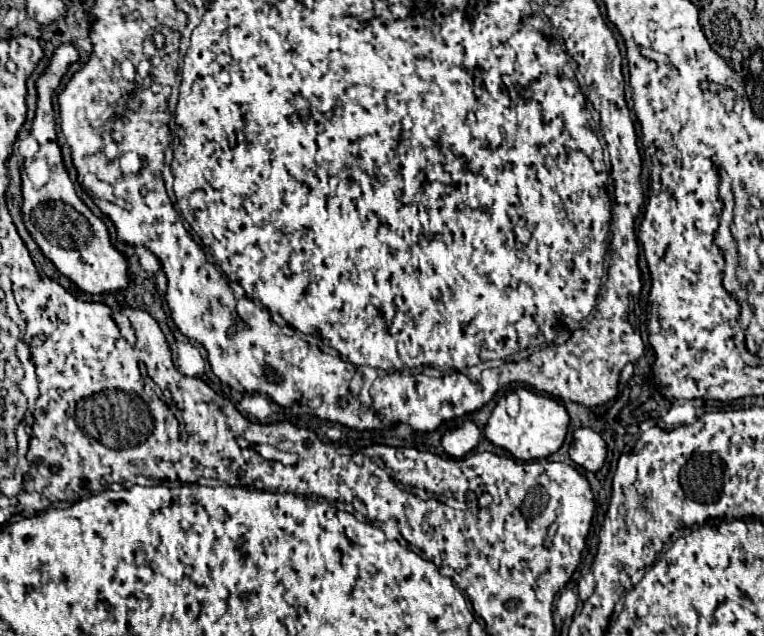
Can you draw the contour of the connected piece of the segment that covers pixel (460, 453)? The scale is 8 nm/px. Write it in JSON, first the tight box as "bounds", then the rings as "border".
{"bounds":[442,421,482,459],"border":[[[464,421],[460,427],[444,433],[442,447],[450,457],[460,459],[476,449],[476,445],[480,443],[480,437],[482,437],[480,429],[472,421]]]}

